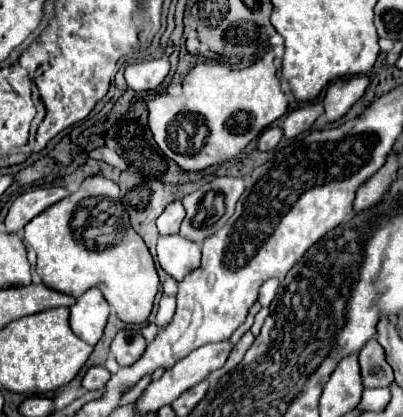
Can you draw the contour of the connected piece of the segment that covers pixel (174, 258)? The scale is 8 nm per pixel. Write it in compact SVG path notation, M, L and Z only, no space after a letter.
M180 234L162 236L158 240L158 262L168 276L180 282L186 274L198 268L200 246L192 240L182 238Z

